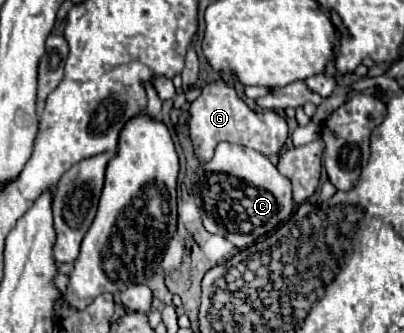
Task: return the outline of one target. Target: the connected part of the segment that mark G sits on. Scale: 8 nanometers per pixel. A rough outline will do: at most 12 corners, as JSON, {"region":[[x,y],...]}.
{"region":[[223,79],[189,107],[199,163],[221,141],[267,157],[285,147],[285,117],[257,113]]}

